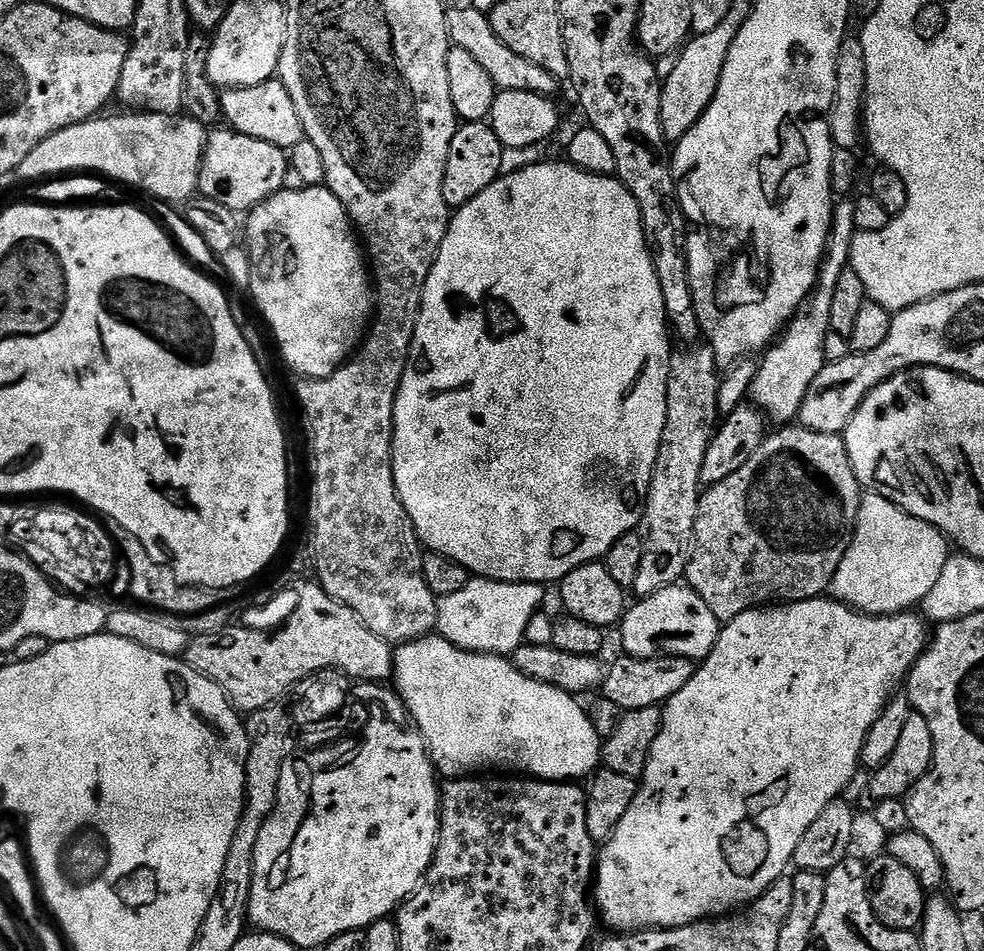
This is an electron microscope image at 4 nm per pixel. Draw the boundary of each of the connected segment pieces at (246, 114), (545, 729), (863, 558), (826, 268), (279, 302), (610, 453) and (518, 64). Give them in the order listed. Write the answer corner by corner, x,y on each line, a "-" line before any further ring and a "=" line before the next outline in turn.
279,78
262,82
249,88
230,88
219,97
223,108
223,119
233,132
241,132
250,138
258,138
262,142
270,142
274,146
290,150
300,140
305,139
302,118
298,118
298,106
294,106
294,98
290,98
290,90
=
438,634
423,636
421,640
409,640
397,647
394,652
394,688
404,707
407,708
409,717
416,725
419,733
428,745
428,751
432,762
436,766
437,773
444,778
468,778
479,768
488,768
491,764
497,764
500,768
517,768
517,773
527,774
538,780
559,780
561,782
580,782
591,777
597,771
602,760
602,738
594,730
590,722
585,705
579,704
577,697
571,692
563,692
560,688
550,686
546,682
538,682
522,670
518,670
511,659
506,656
491,656
481,652
467,652
461,648
455,648
450,642
446,642
=
865,495
860,501
856,531
848,541
848,549
832,579
831,599
855,608
866,616
894,616
915,609
934,590
942,566
946,566
950,555
950,541
944,533
918,518
908,516
894,502
881,496
=
837,203
832,210
832,232
828,235
828,246
820,269
820,279
816,281
811,297
804,301
802,315
795,322
787,325
779,343
769,347
763,353
764,361
756,364
756,377
752,383
750,400
771,423
773,420
776,426
791,425
799,417
814,378
822,374
826,363
824,347
832,332
830,309
834,303
834,290
838,286
838,278
842,278
842,274
849,271
852,262
852,243
856,233
854,203
=
327,186
275,192
247,213
246,251
255,276
250,294
256,299
265,322
272,327
285,362
297,372
297,377
324,380
343,368
369,331
374,315
374,288
361,241
342,202
338,202
=
541,162
526,166
517,173
501,175
478,198
466,202
466,206
455,209
451,213
446,238
442,238
442,246
436,255
434,266
426,278
426,286
422,294
420,317
414,330
414,338
408,355
408,365
402,374
400,389
396,395
394,406
394,430
392,431
392,465
394,466
394,482
396,494
402,506
406,506
406,514
410,514
410,522
414,522
416,532
420,536
421,545
429,552
437,552
462,566
473,577
485,576
498,582
530,582
531,584
555,585
564,580
570,570
578,570
578,566
600,562
608,555
608,551
627,532
639,529
640,520
644,517
644,503
648,501
650,482
654,474
654,466
658,462
660,448
664,445
664,431
668,421
668,379
670,378
670,362
674,351
674,340
670,335
666,302
662,302
662,286
658,286
658,274
654,270
652,255
644,237
642,214
638,210
638,202
634,202
634,194
626,190
626,186
613,176
599,176
586,172
569,162
548,164
=
465,6
448,12
448,39
455,47
466,50
466,54
470,54
482,66
482,70
486,70
486,74
490,74
497,89
506,92
533,92
552,98
560,88
561,81
554,74
542,70
542,66
534,66
534,62
526,62
522,54
514,54
510,46
503,44
498,34
494,34
487,15
479,12
477,8

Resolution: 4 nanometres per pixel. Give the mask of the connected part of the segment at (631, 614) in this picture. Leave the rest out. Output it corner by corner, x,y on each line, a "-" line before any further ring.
677,582
658,590
658,594
641,596
635,601
637,604
627,609
624,613
624,619
618,625
620,632
620,644
623,655
633,656
639,660
655,660
661,654
671,658
686,658
693,662
702,662
710,653
716,649
716,643
720,637
722,621
706,606
706,602
696,591
688,587
687,583

